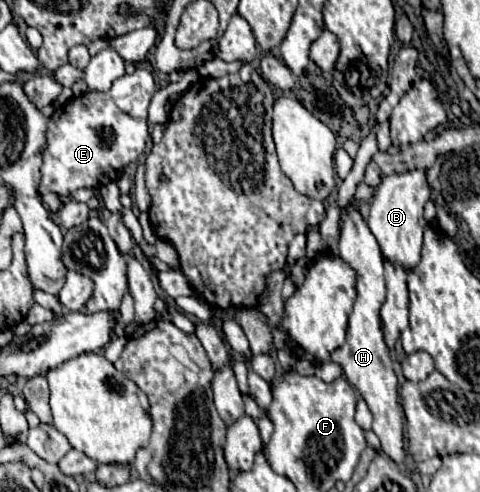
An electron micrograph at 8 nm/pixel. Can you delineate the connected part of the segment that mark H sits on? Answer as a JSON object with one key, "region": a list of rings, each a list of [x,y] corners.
{"region":[[[351,208],[341,222],[341,238],[339,238],[339,256],[359,274],[357,282],[357,300],[353,312],[349,316],[347,342],[337,348],[327,362],[335,362],[343,368],[343,374],[349,384],[353,384],[361,396],[365,398],[371,414],[373,414],[373,432],[381,440],[383,452],[395,462],[403,462],[403,410],[399,406],[397,394],[397,376],[393,372],[393,360],[389,356],[389,348],[383,338],[381,326],[381,306],[385,302],[385,276],[383,276],[383,254],[381,248],[371,234],[367,220],[357,208]]]}

